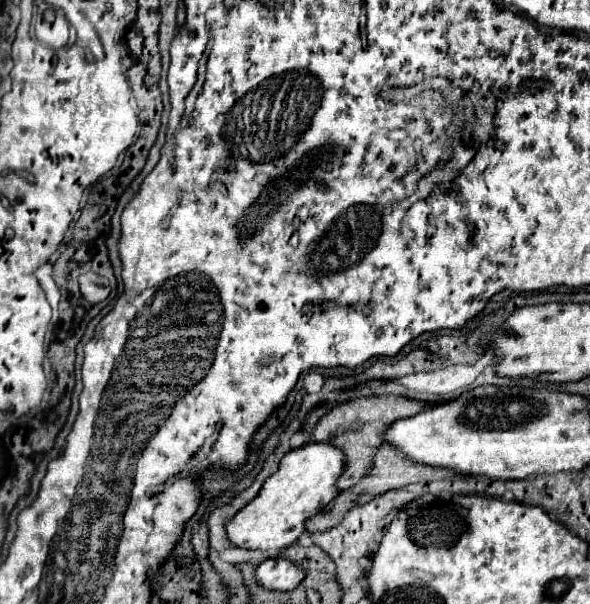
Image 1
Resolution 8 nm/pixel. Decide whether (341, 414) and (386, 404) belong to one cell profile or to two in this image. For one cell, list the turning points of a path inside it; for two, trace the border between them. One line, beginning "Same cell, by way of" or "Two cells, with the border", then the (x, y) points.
Same cell, by way of (341, 412)

